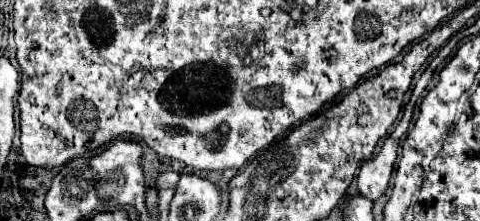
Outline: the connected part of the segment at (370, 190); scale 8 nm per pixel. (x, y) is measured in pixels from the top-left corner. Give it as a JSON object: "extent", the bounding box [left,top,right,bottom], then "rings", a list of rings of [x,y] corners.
{"extent":[357,120,407,202],"rings":[[[403,120],[399,124],[399,128],[385,140],[381,152],[373,158],[369,158],[359,172],[357,184],[359,184],[359,194],[367,196],[367,200],[375,202],[377,198],[381,198],[389,186],[391,180],[391,172],[393,172],[393,164],[397,160],[397,148],[399,148],[399,138],[401,132],[405,130],[407,120]]]}

